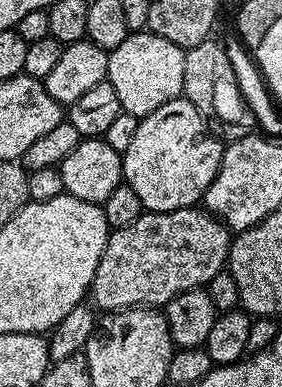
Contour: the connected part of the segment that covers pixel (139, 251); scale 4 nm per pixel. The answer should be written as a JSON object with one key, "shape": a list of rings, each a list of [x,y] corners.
{"shape":[[[201,206],[175,211],[146,211],[127,227],[111,230],[104,245],[104,253],[100,257],[100,265],[96,265],[89,294],[92,299],[94,295],[94,303],[102,313],[127,311],[130,307],[161,308],[169,299],[188,289],[205,288],[212,277],[216,277],[216,273],[227,266],[231,242],[230,228]]]}

